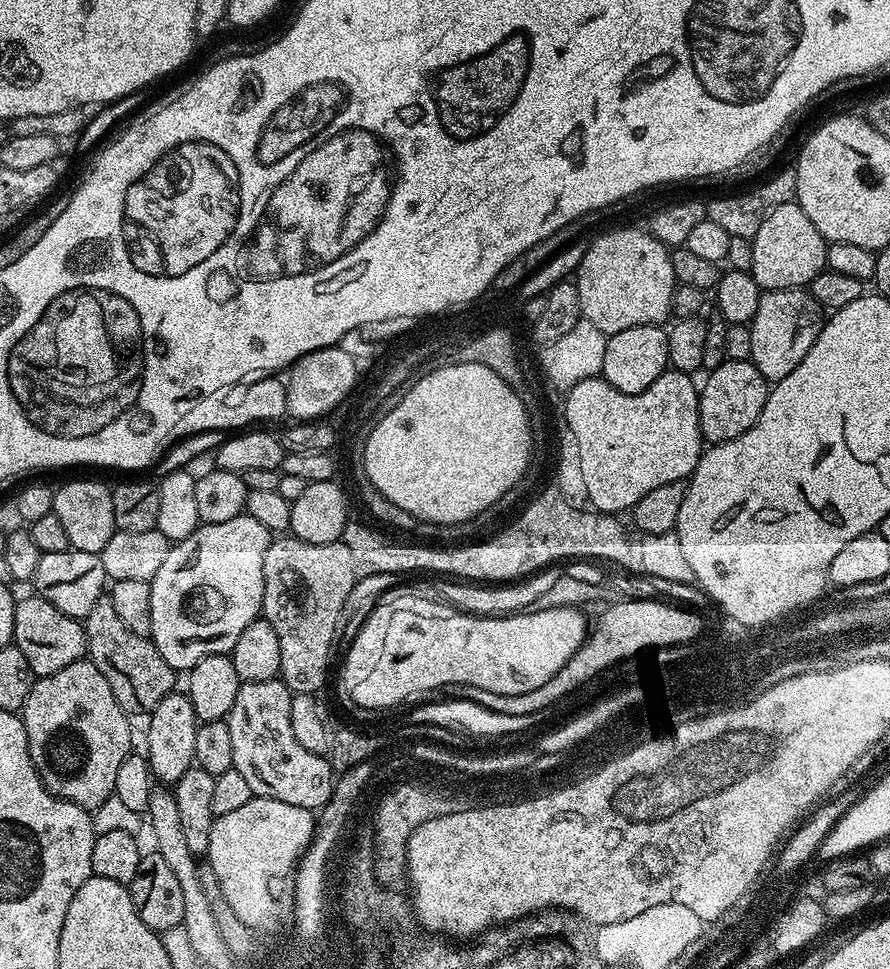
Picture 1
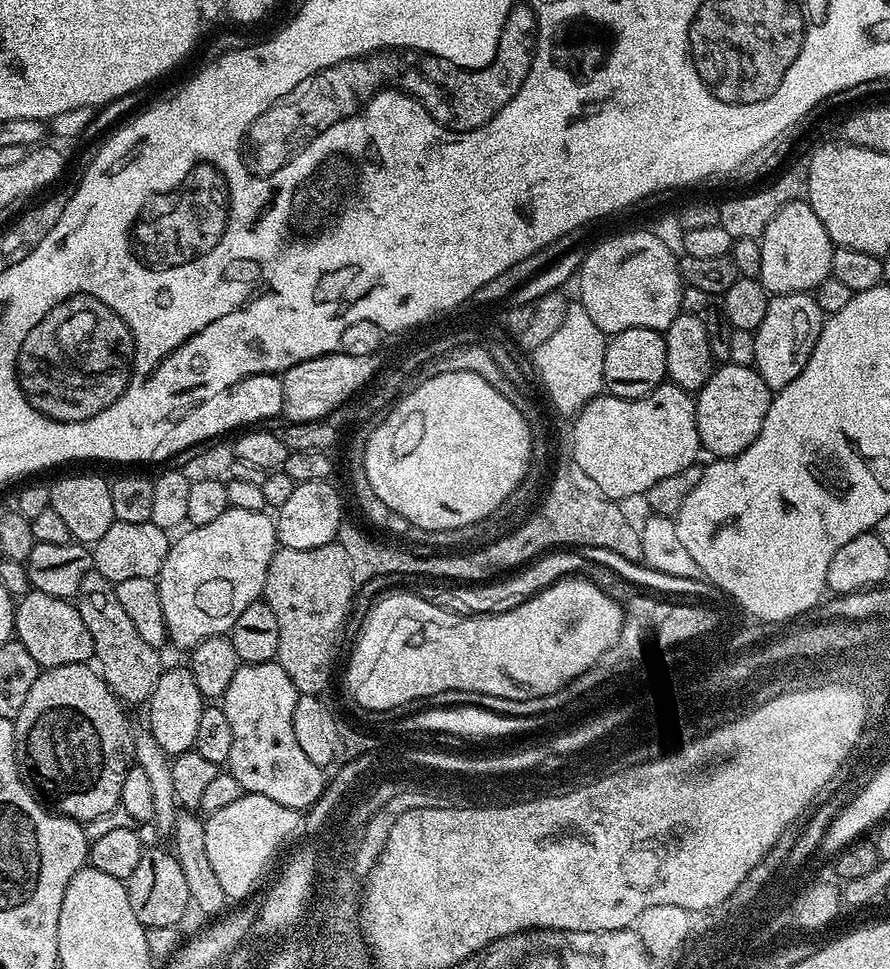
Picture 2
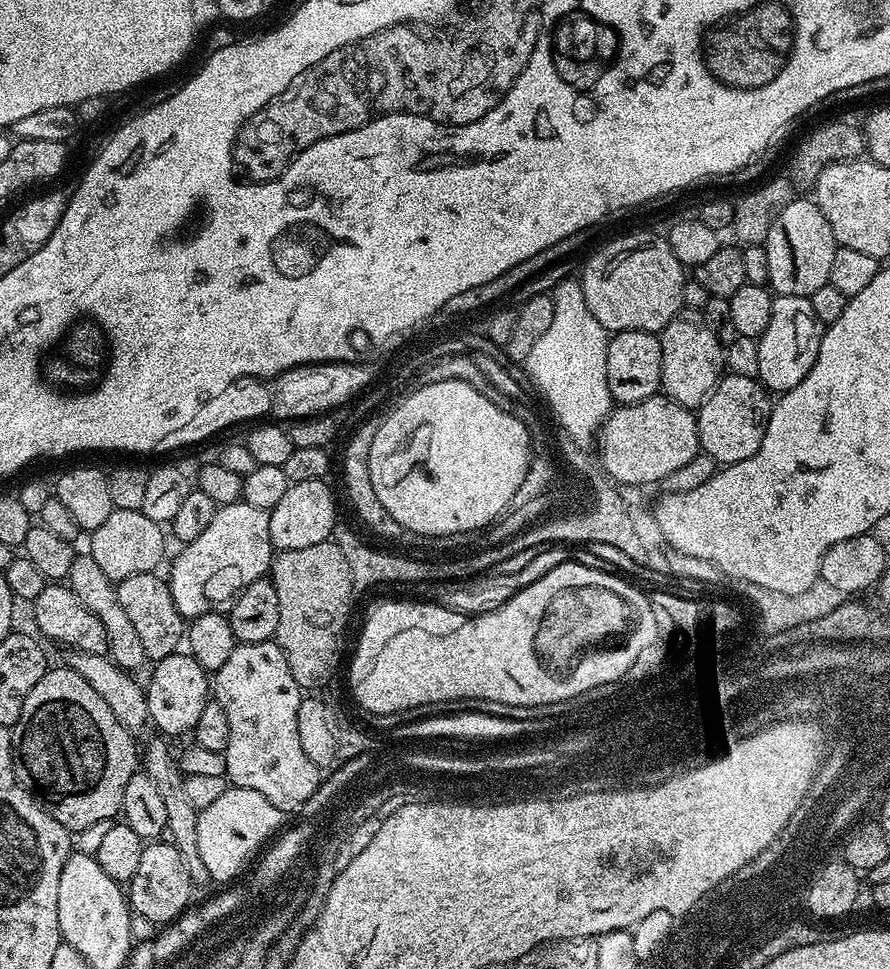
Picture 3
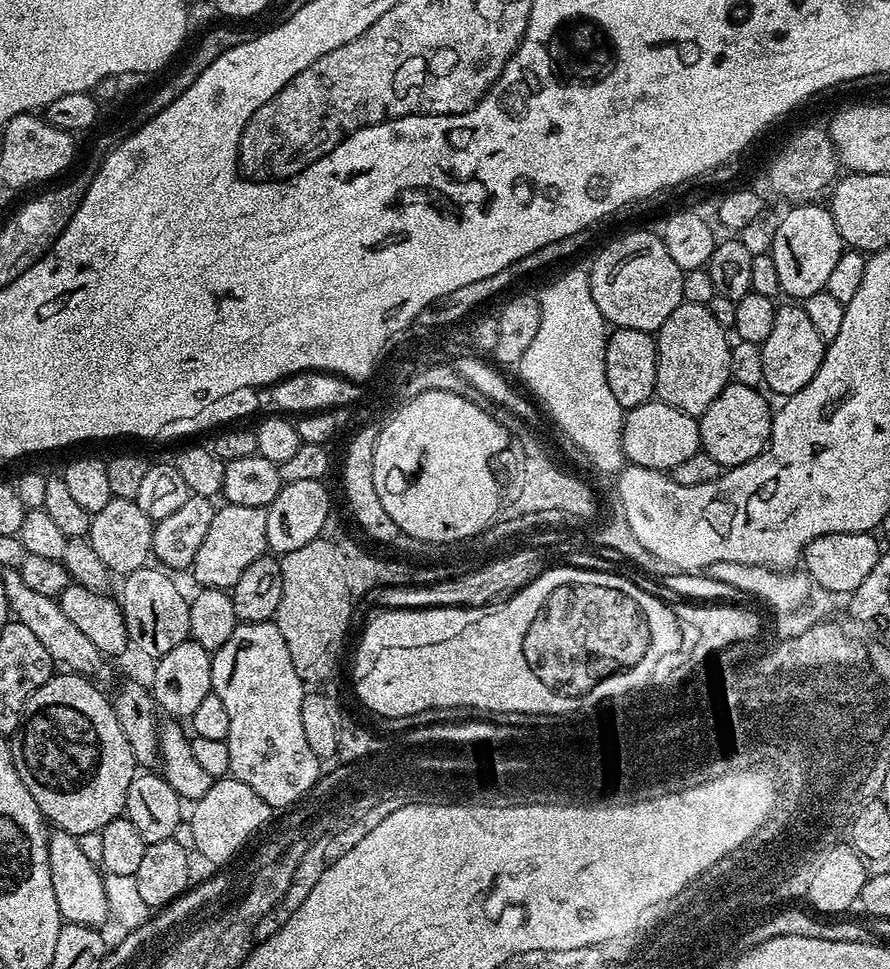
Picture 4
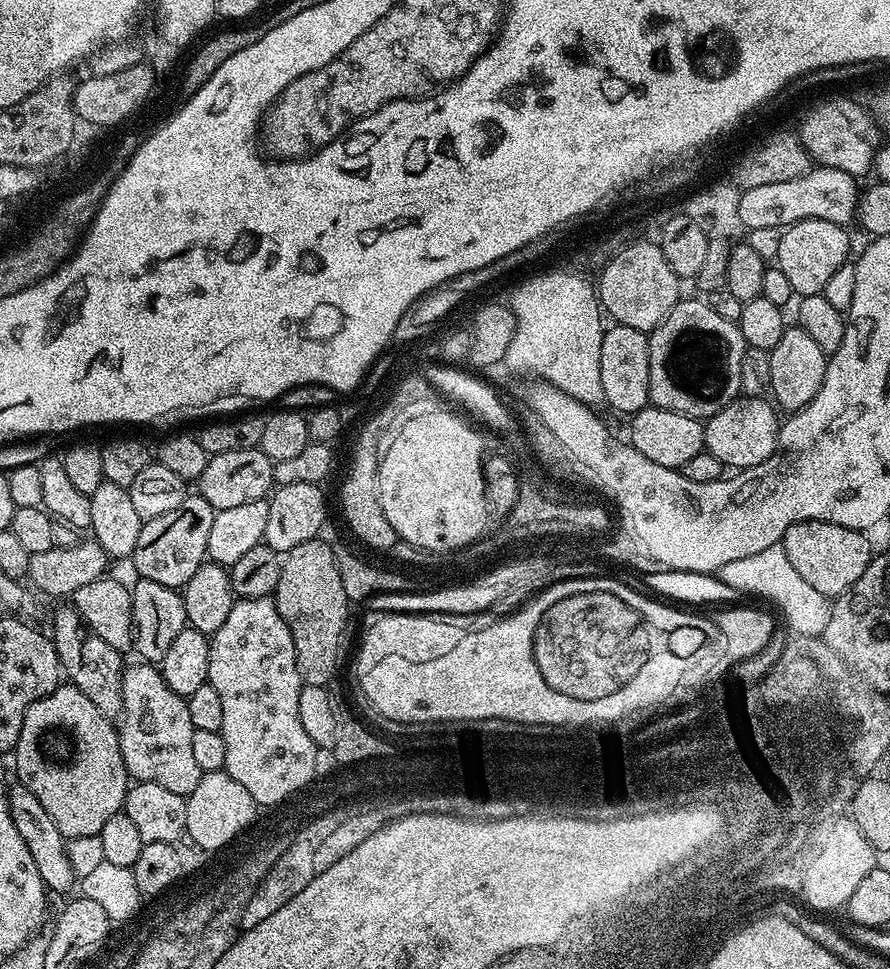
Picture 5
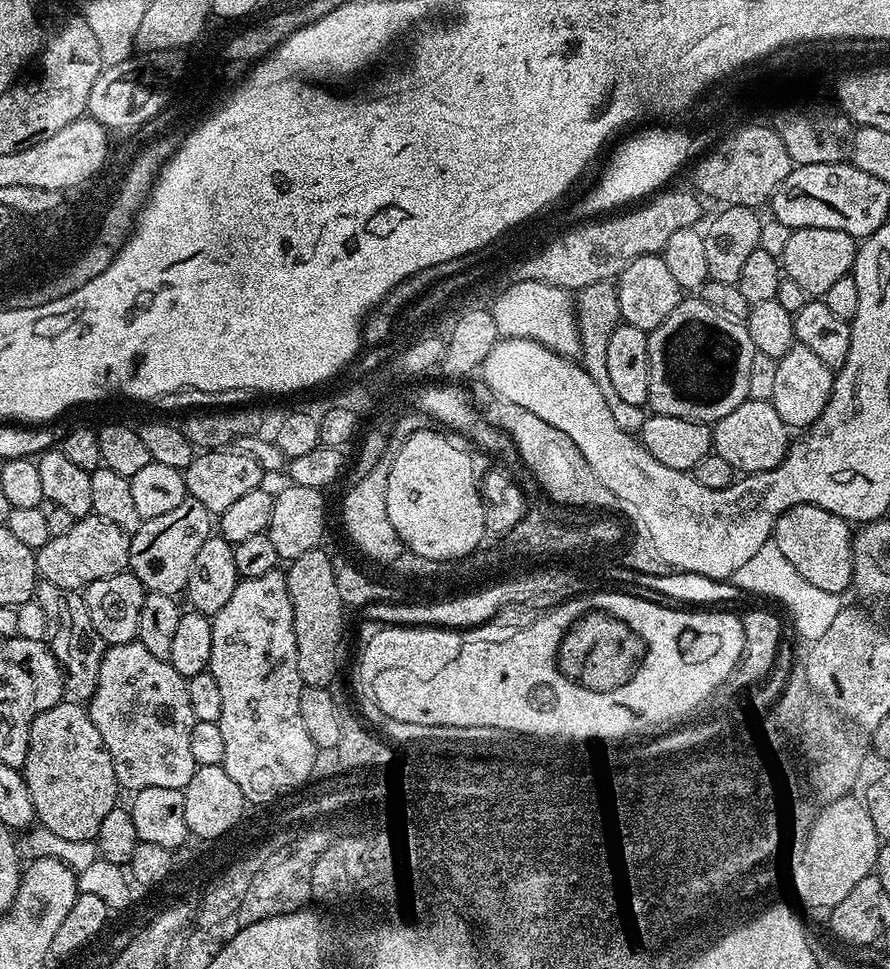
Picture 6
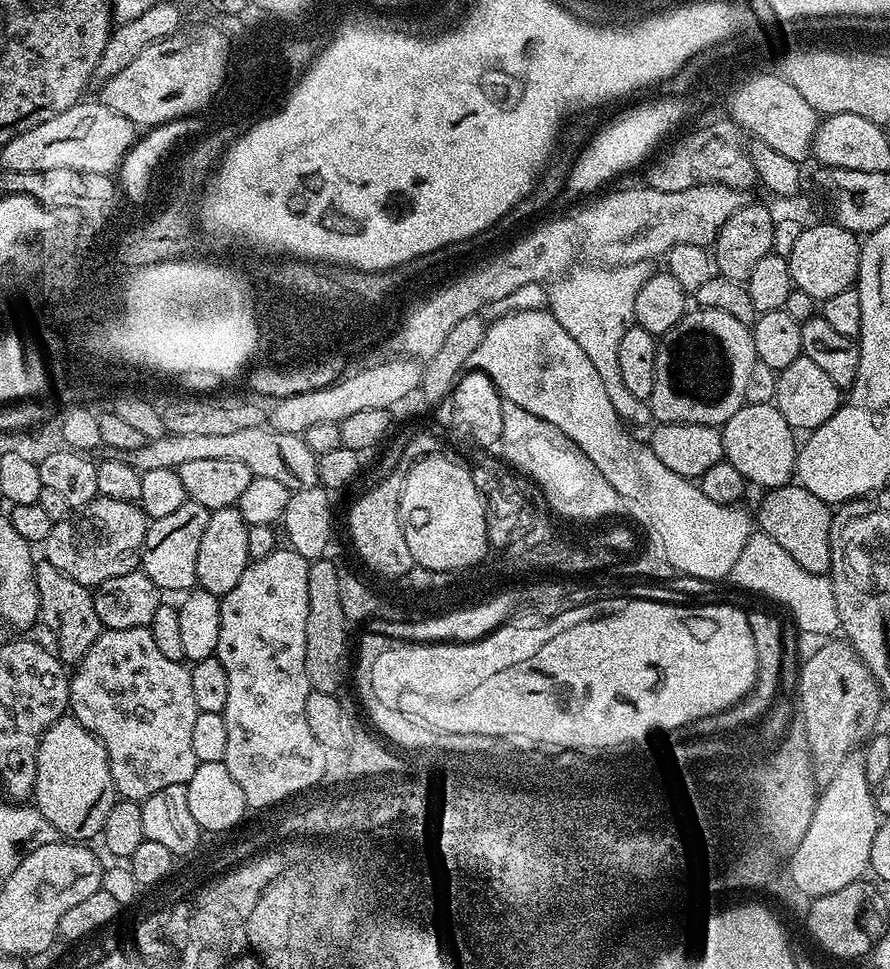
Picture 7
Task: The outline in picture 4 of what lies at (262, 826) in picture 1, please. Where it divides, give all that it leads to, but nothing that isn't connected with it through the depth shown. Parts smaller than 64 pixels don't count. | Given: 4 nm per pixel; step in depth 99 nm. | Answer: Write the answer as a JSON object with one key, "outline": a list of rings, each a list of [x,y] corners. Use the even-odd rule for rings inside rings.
{"outline":[[[216,778],[213,779],[212,785],[210,786],[210,790],[206,790],[206,794],[202,794],[202,798],[198,798],[195,802],[191,805],[192,808],[192,840],[196,843],[196,848],[198,851],[201,852],[202,855],[205,856],[206,859],[209,860],[212,864],[222,864],[218,866],[224,866],[228,863],[227,860],[231,858],[232,855],[235,854],[236,851],[239,850],[240,847],[243,846],[244,843],[247,842],[248,839],[251,838],[252,835],[255,834],[256,831],[259,830],[260,827],[263,826],[264,823],[267,822],[271,816],[274,816],[273,809],[269,808],[266,801],[262,798],[258,798],[258,794],[254,794],[254,790],[250,790],[250,786],[246,786],[246,782],[238,782],[237,780],[233,780],[231,778]]]}

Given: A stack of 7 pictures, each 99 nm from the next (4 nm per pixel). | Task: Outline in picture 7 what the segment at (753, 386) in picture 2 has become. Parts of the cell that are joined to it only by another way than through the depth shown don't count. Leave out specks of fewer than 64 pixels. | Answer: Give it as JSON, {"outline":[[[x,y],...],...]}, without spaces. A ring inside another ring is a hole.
{"outline":[[[745,402],[736,411],[734,418],[730,418],[722,425],[722,435],[724,437],[724,459],[736,467],[738,474],[742,474],[749,485],[757,484],[760,490],[767,490],[781,488],[783,484],[793,479],[798,451],[797,433],[788,425],[786,418],[782,418],[775,403],[750,404]]]}

